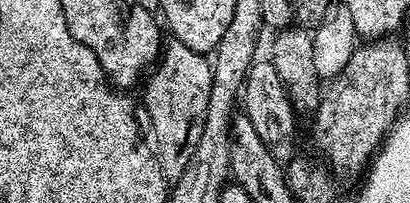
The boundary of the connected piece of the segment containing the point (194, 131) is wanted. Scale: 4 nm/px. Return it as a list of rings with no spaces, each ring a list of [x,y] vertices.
[[[169,40],[163,46],[162,56],[154,72],[147,80],[144,91],[144,105],[148,108],[148,121],[152,124],[154,152],[160,162],[160,169],[169,183],[182,179],[188,164],[194,159],[198,145],[202,143],[202,133],[206,127],[206,117],[210,107],[213,62],[203,53],[190,51],[180,41]]]

